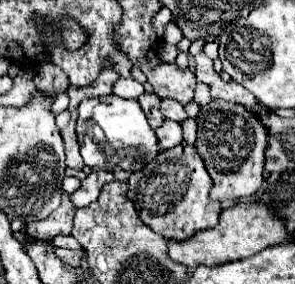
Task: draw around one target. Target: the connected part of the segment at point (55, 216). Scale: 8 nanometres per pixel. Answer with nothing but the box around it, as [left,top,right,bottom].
[26,193,74,239]

